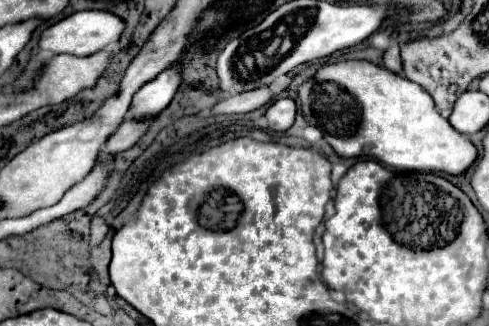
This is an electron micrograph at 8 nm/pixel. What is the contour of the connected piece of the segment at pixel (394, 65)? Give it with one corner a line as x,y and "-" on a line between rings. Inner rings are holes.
398,33
392,35
392,45
386,49
384,53
384,67
394,71
394,73
400,73
402,71
402,61
400,61
400,47
398,47

